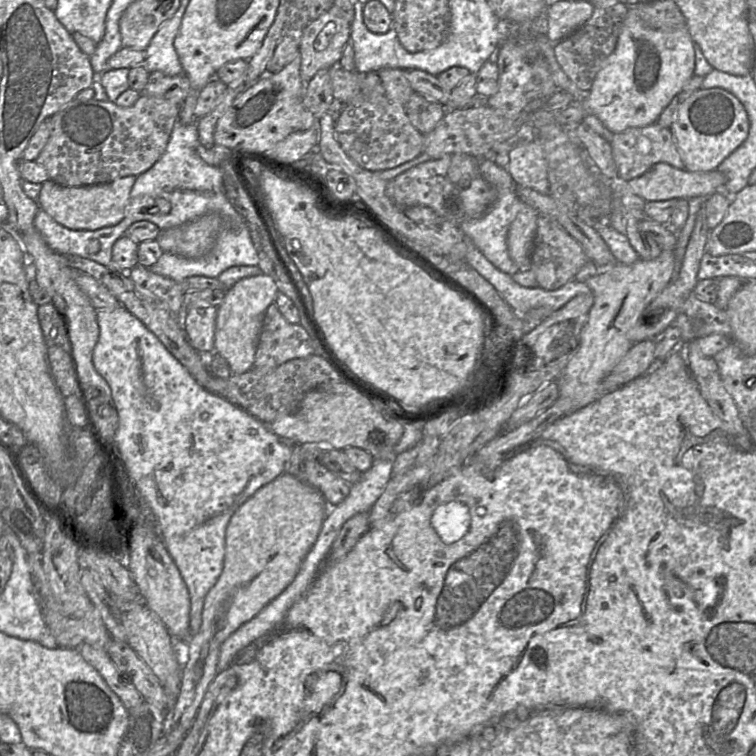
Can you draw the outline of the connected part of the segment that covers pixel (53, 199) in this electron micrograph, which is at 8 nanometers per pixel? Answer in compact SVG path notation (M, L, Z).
M137 176L117 178L105 184L68 187L48 179L42 184L39 207L56 222L72 230L98 230L117 225L125 216Z

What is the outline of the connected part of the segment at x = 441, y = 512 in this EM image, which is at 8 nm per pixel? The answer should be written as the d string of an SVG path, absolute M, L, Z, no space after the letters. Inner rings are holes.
M450 502L435 511L434 527L439 536L450 534L451 541L460 539L467 530L467 507L460 502Z

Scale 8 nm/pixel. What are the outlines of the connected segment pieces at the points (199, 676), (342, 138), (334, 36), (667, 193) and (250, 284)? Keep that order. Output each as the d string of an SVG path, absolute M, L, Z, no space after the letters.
M283 473L258 489L233 514L226 529L224 568L205 597L200 629L188 642L188 661L182 668L181 689L170 713L170 725L190 731L199 706L218 674L222 643L294 580L329 508L319 490Z
M385 68L378 71L380 82L367 99L353 100L343 105L337 112L336 138L345 153L362 168L375 172L395 168L424 151L424 136L411 124L406 113L406 105L413 89L405 77L406 70Z
M333 5L318 19L311 21L305 28L300 41L300 76L308 83L322 69L330 69L339 65L344 48L350 42L351 24L345 19L343 11Z
M658 163L627 183L636 195L652 202L708 197L717 191L723 191L725 182L725 175L717 169L710 172L690 172L668 163Z
M264 274L241 279L225 292L223 302L217 307L214 352L219 353L227 360L232 374L242 374L253 367L264 314L267 308L275 302L278 292L275 281Z

